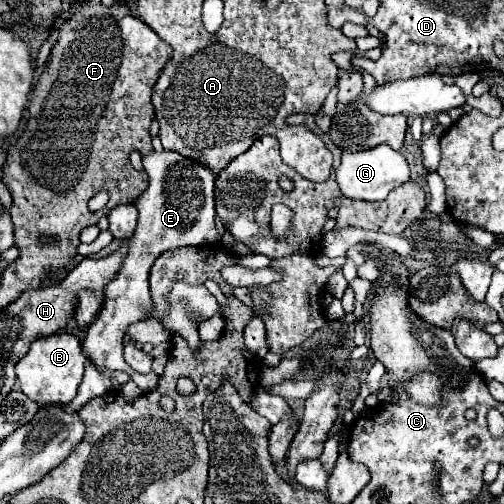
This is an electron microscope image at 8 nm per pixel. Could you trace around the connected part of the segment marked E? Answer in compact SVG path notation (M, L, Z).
M153 151L151 155L143 157L143 169L149 175L149 189L135 201L135 207L139 211L137 229L131 237L129 251L121 269L117 271L117 277L113 277L113 281L109 281L109 285L105 287L103 309L99 317L91 323L81 343L81 349L97 369L126 371L147 392L157 387L159 376L154 371L141 374L129 369L123 359L123 337L131 323L145 321L153 311L153 301L149 293L151 265L163 251L213 243L219 241L221 235L215 229L215 177L207 167L173 151Z

